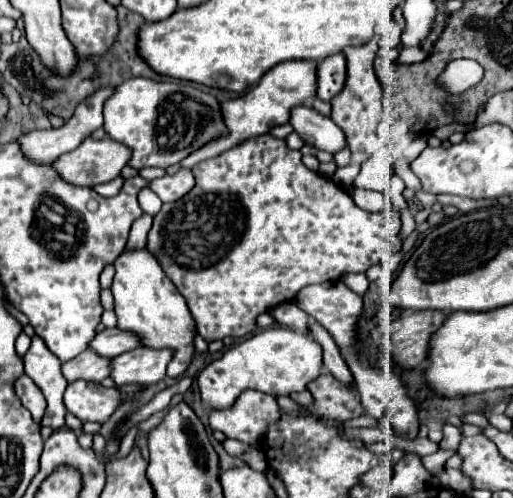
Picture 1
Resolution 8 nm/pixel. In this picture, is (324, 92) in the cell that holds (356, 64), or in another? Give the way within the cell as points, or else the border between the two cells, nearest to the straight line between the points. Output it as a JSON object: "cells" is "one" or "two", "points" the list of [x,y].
{"cells":"two","points":[[331,102],[331,99],[335,95],[337,95],[337,93],[340,93],[341,89],[345,86],[347,68],[346,59],[342,53]]}

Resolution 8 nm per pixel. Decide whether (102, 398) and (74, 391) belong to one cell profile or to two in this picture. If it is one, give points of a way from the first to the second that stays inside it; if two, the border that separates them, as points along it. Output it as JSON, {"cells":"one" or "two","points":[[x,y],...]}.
{"cells":"one","points":[[87,396]]}

